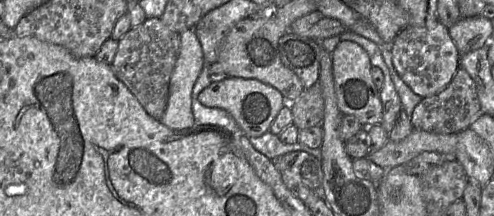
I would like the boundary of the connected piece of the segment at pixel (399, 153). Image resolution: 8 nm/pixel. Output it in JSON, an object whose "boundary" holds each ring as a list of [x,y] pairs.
{"boundary":[[[413,129],[403,140],[388,141],[378,151],[368,154],[368,159],[384,170],[404,165],[423,152],[446,155],[447,161],[455,159],[458,133],[440,134]]]}

